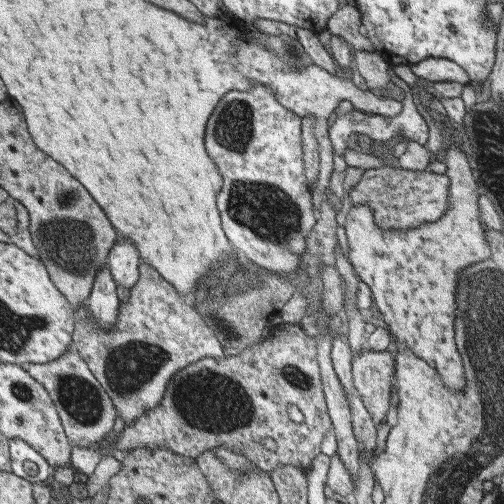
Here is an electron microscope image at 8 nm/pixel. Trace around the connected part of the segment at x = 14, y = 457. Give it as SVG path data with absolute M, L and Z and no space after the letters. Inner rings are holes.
M8 439L8 451L12 473L27 482L45 483L47 476L55 472L46 458L23 439Z

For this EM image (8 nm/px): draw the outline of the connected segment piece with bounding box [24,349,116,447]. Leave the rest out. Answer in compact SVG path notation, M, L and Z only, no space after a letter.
M76 350L63 353L55 361L26 364L24 369L47 391L71 446L89 447L101 443L103 436L111 430L115 422L116 407L104 387L94 377L88 363Z

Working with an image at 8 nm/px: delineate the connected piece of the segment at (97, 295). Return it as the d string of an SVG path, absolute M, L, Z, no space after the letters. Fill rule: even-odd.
M105 266L97 271L96 281L90 290L89 298L86 298L85 306L92 314L93 322L99 330L109 330L117 322L118 306L121 302L115 293L113 277Z

